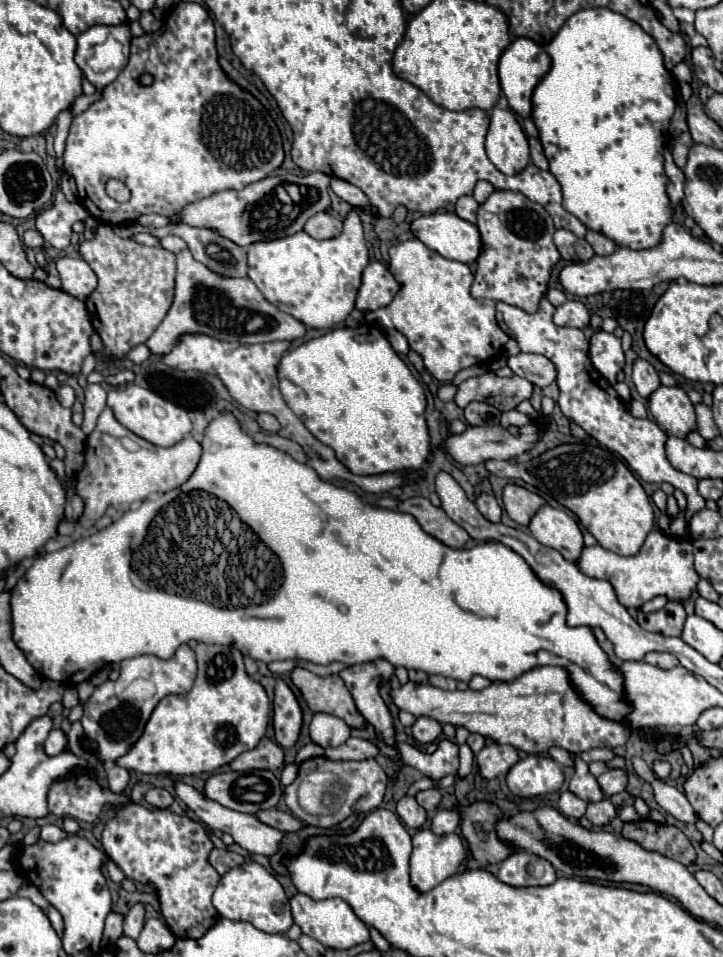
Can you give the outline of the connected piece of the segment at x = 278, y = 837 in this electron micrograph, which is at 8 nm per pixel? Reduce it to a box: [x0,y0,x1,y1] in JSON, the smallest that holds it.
[176,783,284,855]

